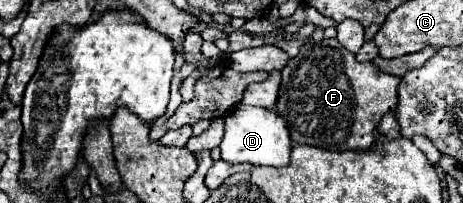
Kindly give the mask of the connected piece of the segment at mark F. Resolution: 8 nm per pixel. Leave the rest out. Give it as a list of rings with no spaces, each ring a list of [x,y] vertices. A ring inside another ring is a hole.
[[[337,40],[307,42],[299,54],[281,70],[281,90],[277,98],[277,114],[285,118],[293,144],[309,144],[327,150],[367,150],[375,142],[375,128],[383,114],[397,108],[399,78],[381,72],[373,62],[357,62],[355,54],[343,48]]]

